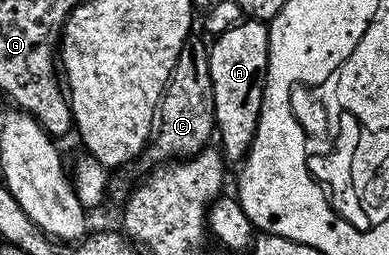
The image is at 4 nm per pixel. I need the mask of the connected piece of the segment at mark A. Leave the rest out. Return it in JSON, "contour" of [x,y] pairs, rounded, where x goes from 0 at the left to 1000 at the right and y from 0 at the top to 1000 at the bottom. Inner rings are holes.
{"contour":[[[661,78],[609,86],[596,110],[586,110],[586,125],[558,137],[537,169],[555,525],[563,545],[571,537],[566,584],[584,639],[620,639],[643,592],[648,533],[658,518],[668,455],[674,349],[684,325],[692,169],[686,90]]]}

